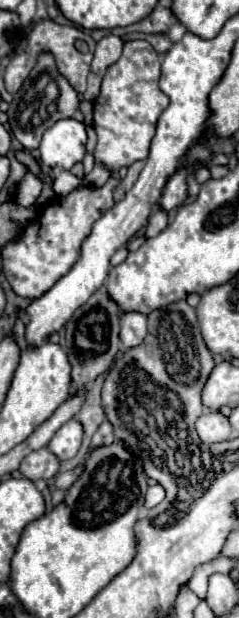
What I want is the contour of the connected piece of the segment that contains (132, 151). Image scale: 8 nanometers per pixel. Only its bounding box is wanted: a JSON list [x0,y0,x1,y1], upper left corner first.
[93,41,169,171]

